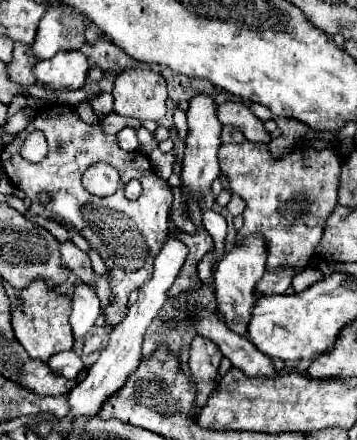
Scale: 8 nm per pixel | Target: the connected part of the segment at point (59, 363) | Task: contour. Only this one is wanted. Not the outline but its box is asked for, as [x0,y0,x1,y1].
[47,351,85,377]

